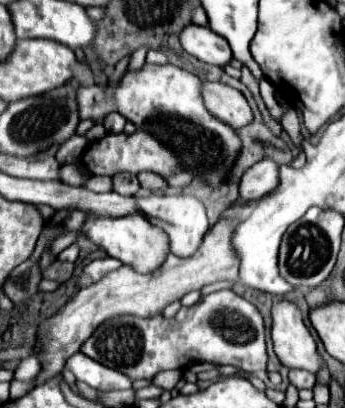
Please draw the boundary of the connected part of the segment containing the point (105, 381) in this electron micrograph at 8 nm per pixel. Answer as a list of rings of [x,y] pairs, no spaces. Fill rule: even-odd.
[[[76,352],[74,356],[70,356],[64,368],[68,368],[76,376],[76,380],[86,382],[88,386],[102,390],[102,392],[106,392],[106,390],[126,390],[126,388],[132,386],[128,376],[122,376],[122,372],[106,368],[92,358],[86,358],[82,352]]]

